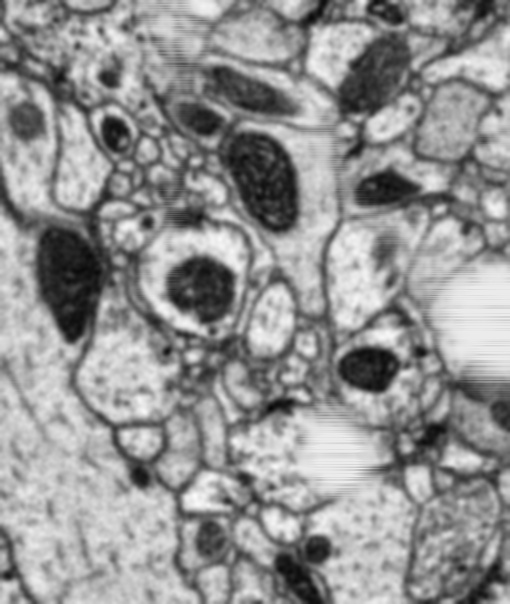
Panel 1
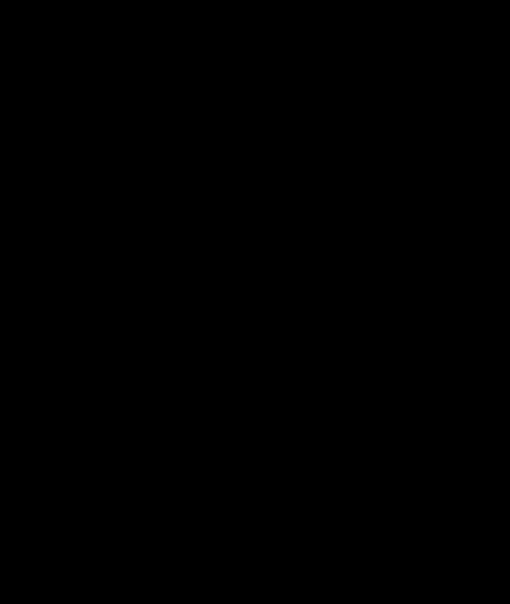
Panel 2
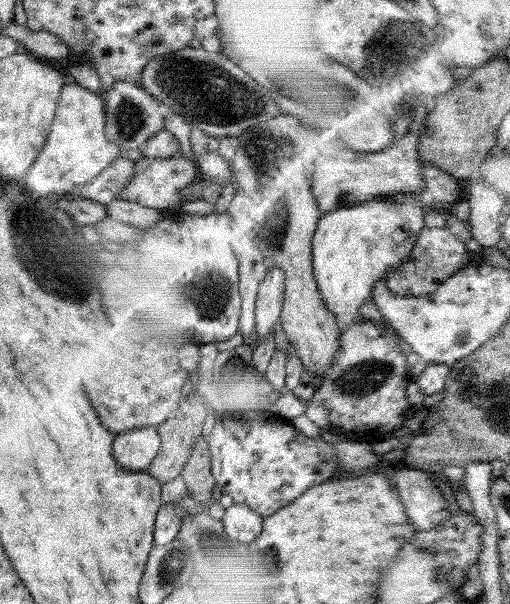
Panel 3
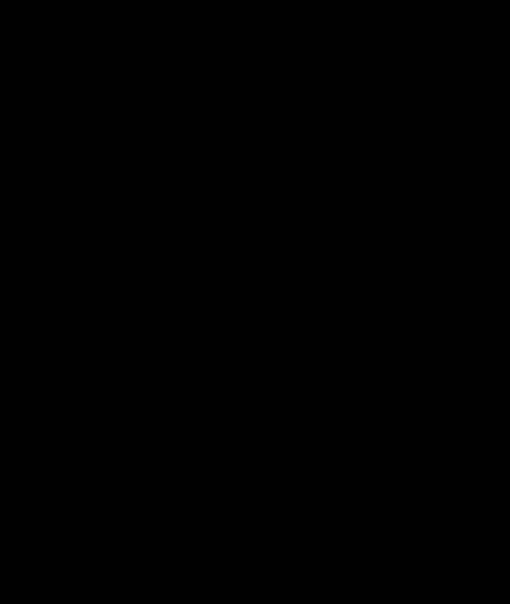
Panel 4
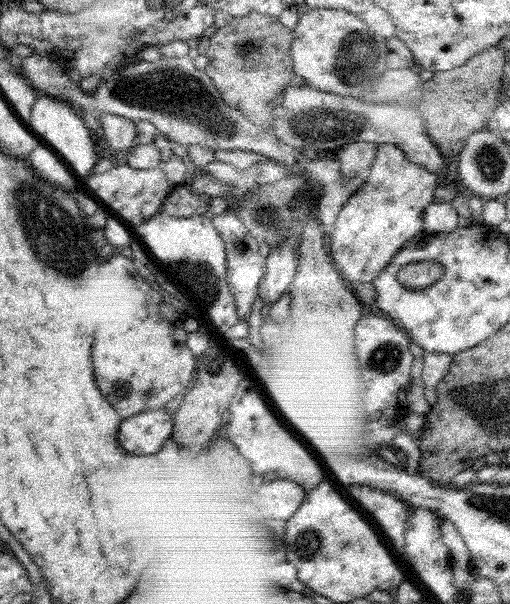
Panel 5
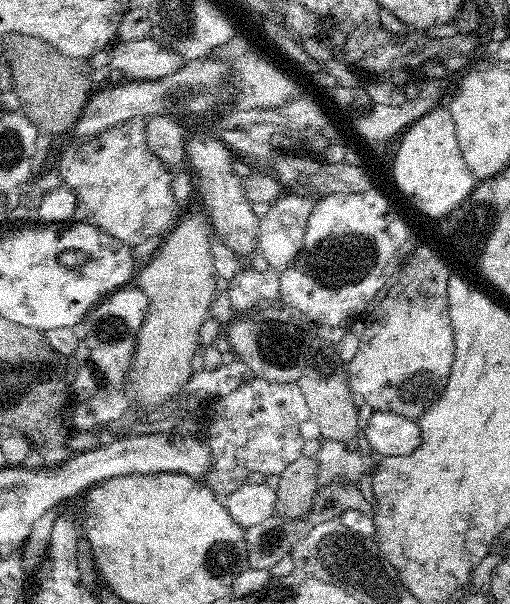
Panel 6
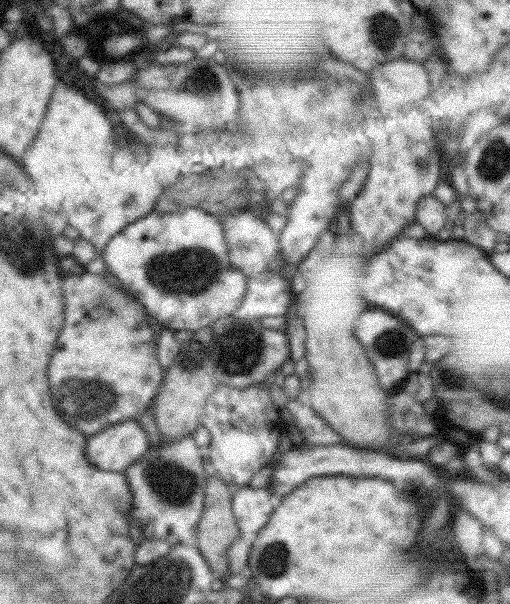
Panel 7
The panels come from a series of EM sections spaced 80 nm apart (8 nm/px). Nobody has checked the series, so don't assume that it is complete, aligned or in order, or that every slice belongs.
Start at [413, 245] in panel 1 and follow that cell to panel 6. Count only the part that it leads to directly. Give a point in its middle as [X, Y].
[127, 192]

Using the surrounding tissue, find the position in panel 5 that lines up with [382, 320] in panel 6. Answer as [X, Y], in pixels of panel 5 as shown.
[164, 321]

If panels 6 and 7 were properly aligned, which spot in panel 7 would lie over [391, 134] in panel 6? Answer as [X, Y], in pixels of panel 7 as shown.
[114, 112]

